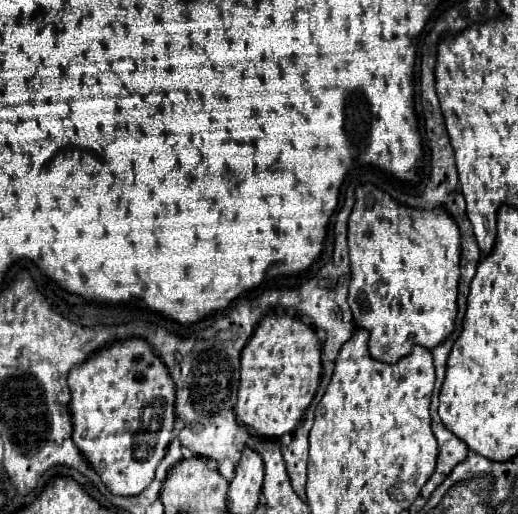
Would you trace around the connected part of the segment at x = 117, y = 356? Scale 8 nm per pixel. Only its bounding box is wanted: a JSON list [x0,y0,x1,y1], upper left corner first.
[69,338,175,496]

